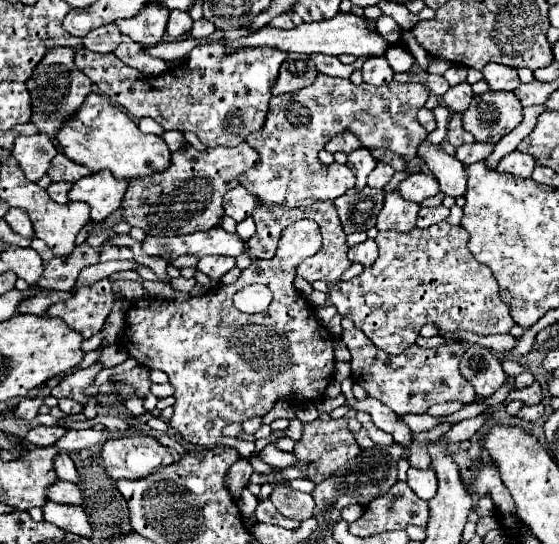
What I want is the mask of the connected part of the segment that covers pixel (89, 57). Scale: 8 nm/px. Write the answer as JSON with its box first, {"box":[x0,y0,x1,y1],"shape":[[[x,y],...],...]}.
{"box":[76,38,288,148],"shape":[[[226,38],[198,44],[182,64],[172,66],[166,74],[160,74],[158,78],[146,78],[146,74],[138,74],[138,70],[126,66],[114,54],[98,54],[86,48],[76,50],[76,66],[98,86],[100,94],[106,94],[114,104],[126,108],[134,118],[150,116],[156,122],[160,122],[164,130],[180,130],[180,132],[192,130],[200,138],[200,142],[210,148],[238,146],[240,142],[246,142],[246,136],[250,132],[256,132],[262,128],[268,102],[272,98],[270,86],[276,82],[278,68],[288,54],[268,46],[238,48],[234,52],[226,52],[226,46],[228,46]]]}

